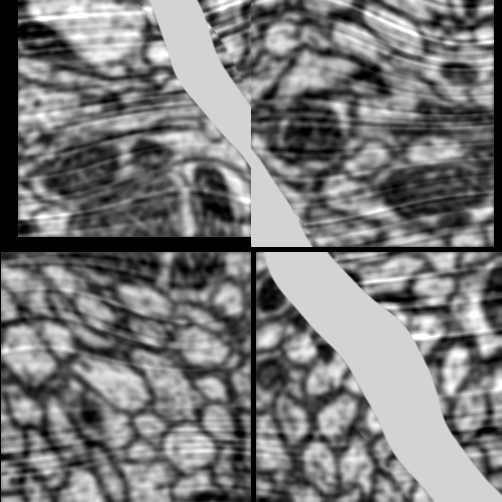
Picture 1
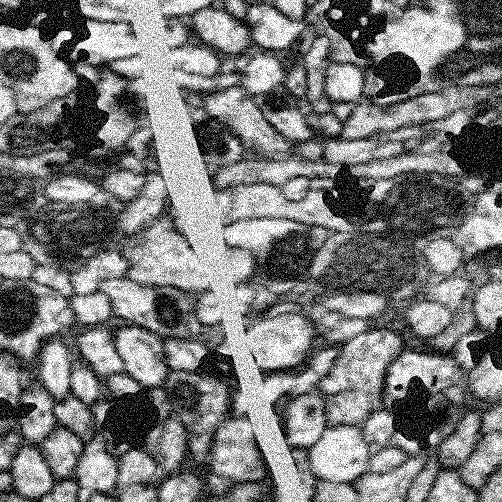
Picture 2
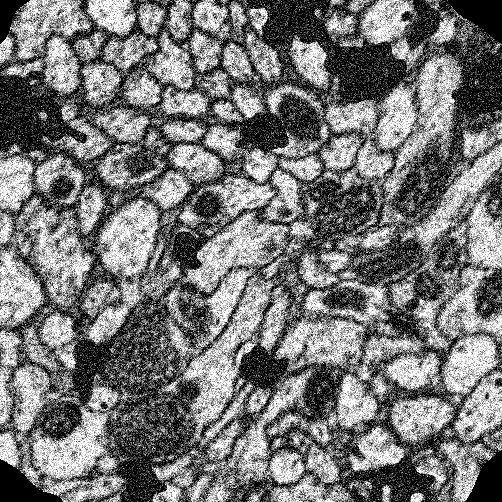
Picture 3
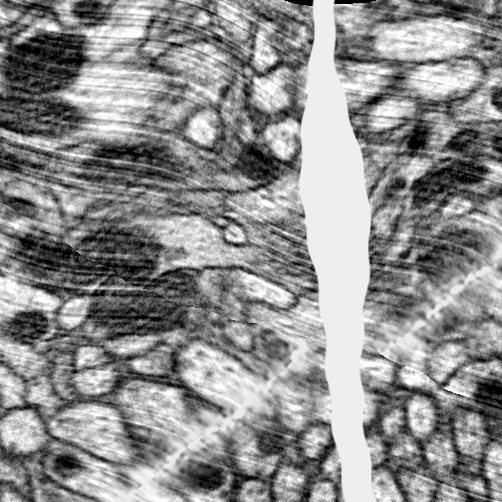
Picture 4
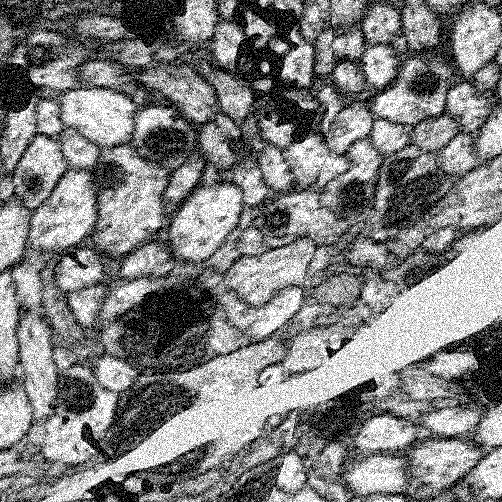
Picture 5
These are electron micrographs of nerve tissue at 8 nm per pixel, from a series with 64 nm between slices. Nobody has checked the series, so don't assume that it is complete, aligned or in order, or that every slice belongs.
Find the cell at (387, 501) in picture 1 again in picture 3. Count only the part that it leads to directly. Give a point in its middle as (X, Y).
(178, 23)

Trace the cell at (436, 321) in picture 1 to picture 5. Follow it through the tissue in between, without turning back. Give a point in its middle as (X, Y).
(304, 156)

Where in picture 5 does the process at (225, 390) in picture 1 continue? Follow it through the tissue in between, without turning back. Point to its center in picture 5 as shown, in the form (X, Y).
(181, 182)

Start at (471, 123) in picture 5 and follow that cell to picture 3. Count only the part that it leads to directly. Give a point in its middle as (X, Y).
(357, 114)

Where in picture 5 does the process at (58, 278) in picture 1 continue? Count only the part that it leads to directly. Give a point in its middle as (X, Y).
(81, 304)

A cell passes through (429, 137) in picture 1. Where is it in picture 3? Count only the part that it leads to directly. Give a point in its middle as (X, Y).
(375, 239)

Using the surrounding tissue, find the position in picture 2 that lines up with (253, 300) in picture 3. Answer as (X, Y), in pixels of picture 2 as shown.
(246, 206)

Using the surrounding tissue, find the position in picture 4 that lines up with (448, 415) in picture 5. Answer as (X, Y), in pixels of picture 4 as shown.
(386, 122)

